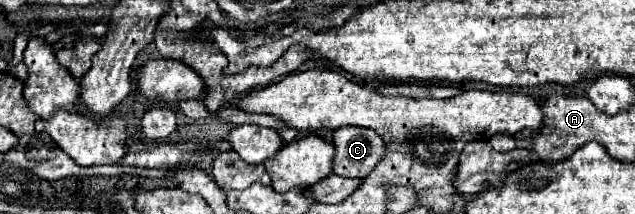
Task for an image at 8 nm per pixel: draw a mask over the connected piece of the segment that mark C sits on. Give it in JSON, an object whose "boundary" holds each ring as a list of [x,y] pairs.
{"boundary":[[[362,127],[336,129],[332,143],[336,147],[332,173],[350,179],[366,179],[386,153],[384,141],[374,131]]]}

